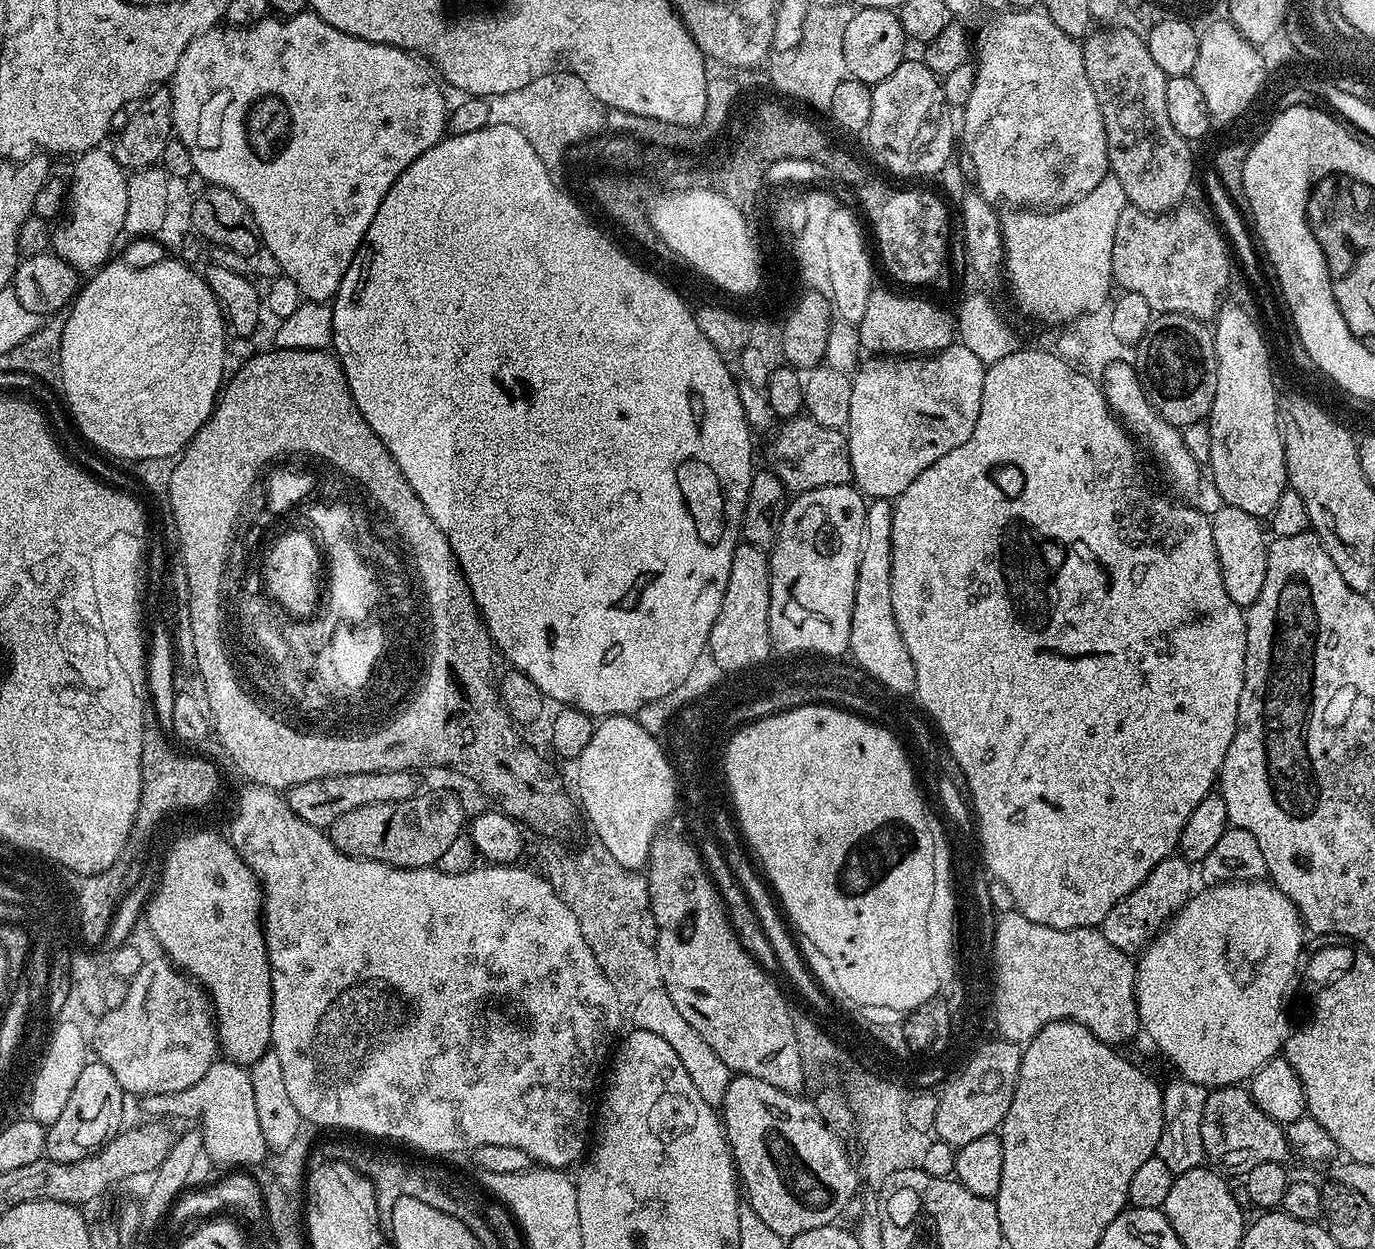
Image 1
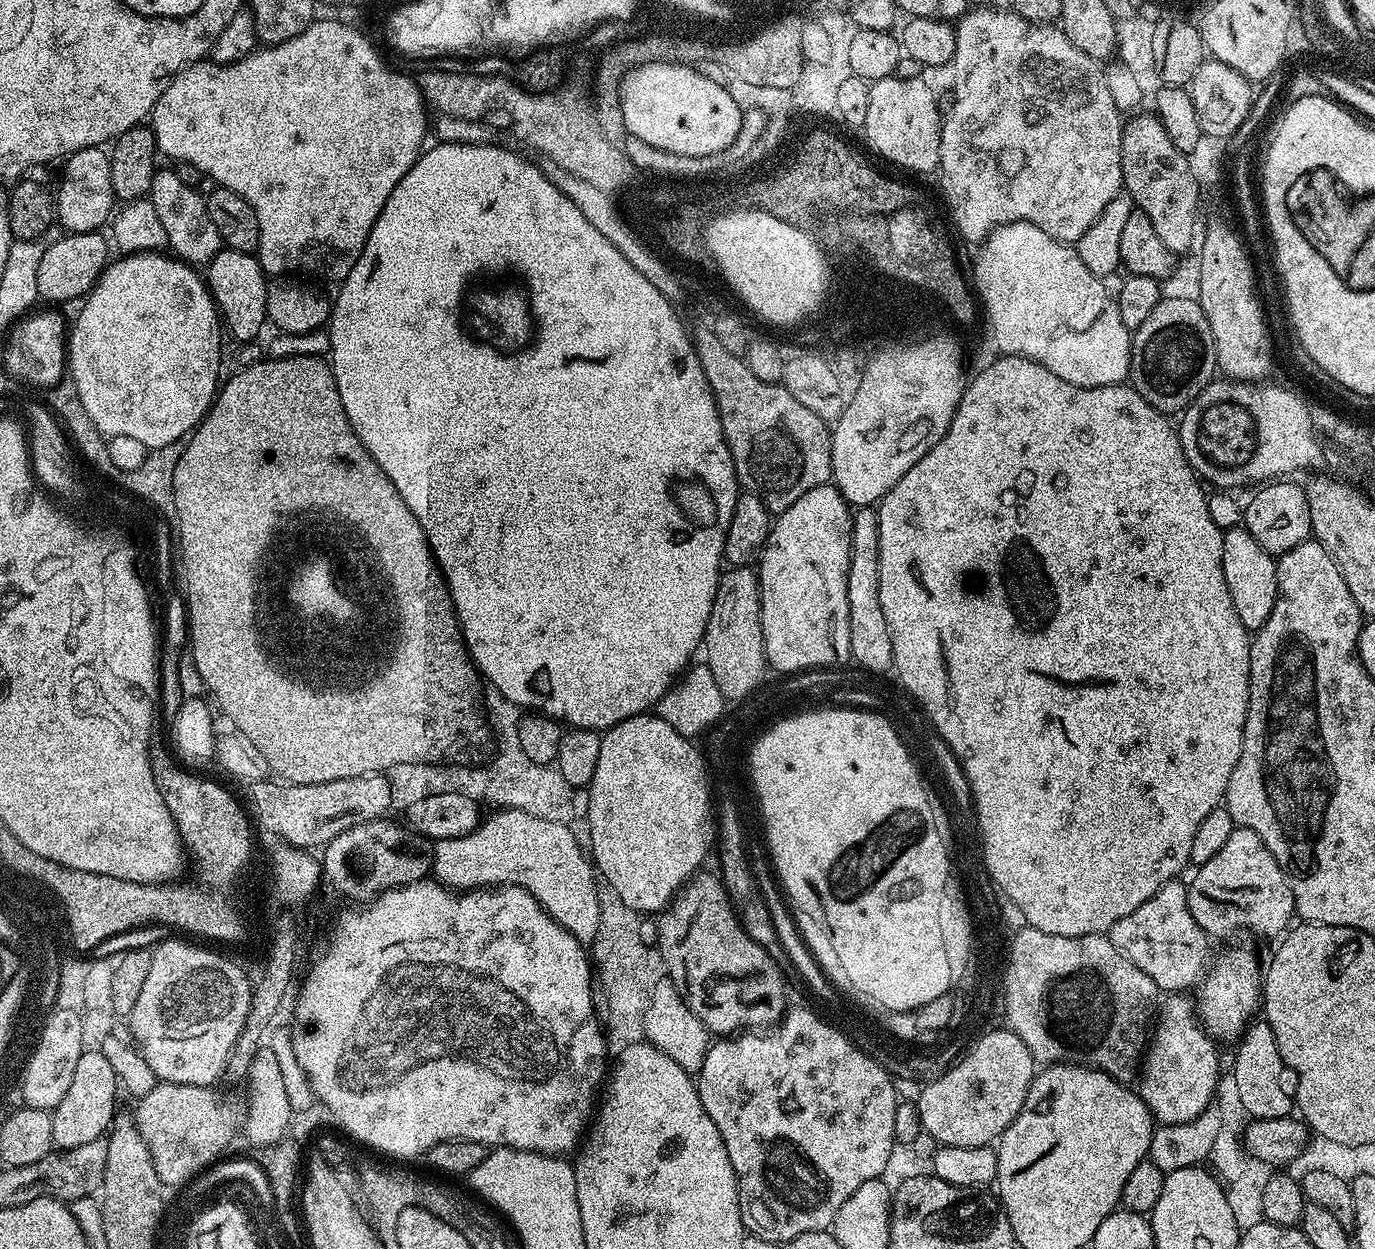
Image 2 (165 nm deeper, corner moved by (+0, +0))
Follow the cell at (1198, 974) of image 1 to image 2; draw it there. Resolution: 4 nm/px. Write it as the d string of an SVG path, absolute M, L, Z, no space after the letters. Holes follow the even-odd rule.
M1232 948L1229 950L1228 953L1225 954L1224 957L1221 958L1220 961L1213 963L1211 967L1209 967L1205 977L1203 980L1200 981L1198 985L1198 993L1200 992L1200 1000L1198 999L1198 1017L1201 1024L1205 1031L1210 1035L1212 1040L1216 1042L1221 1042L1221 1040L1232 1040L1231 1042L1239 1041L1243 1031L1245 1028L1248 1027L1250 1021L1253 1019L1254 1013L1252 1011L1257 1011L1258 1005L1261 1003L1262 1000L1262 980L1261 977L1258 975L1258 968L1256 972L1256 956L1254 953L1251 952L1248 948Z

